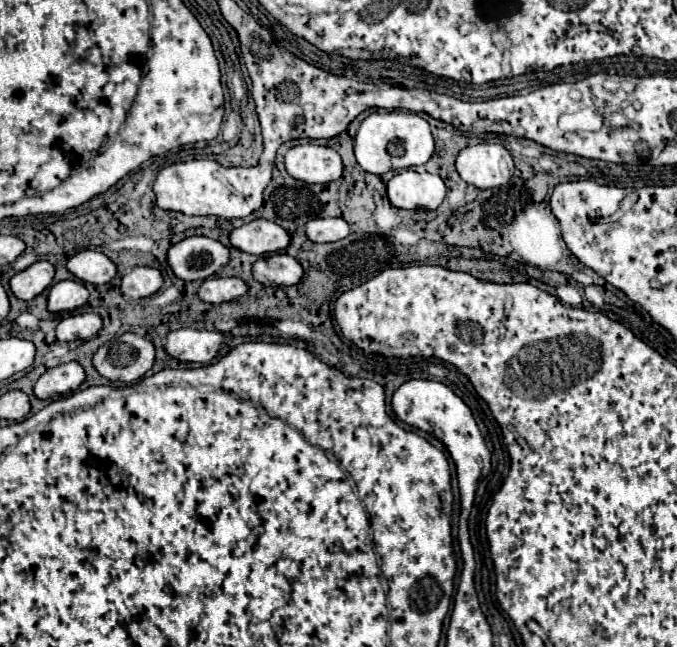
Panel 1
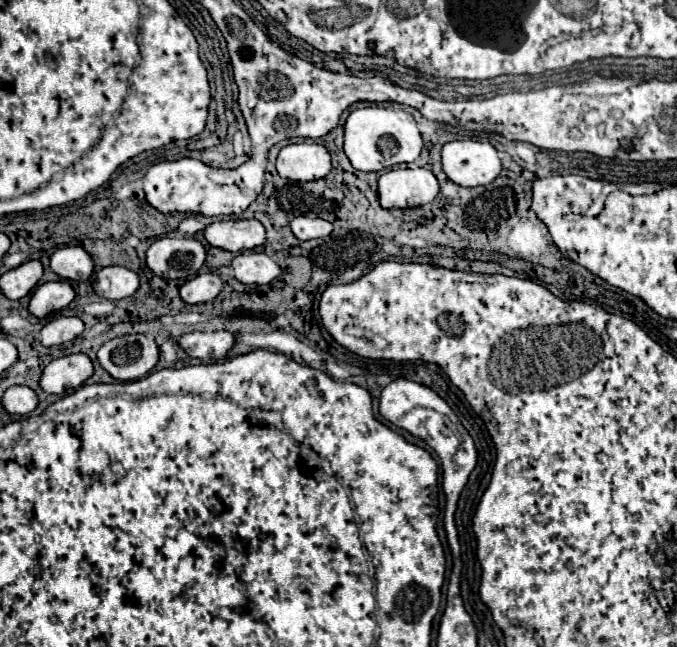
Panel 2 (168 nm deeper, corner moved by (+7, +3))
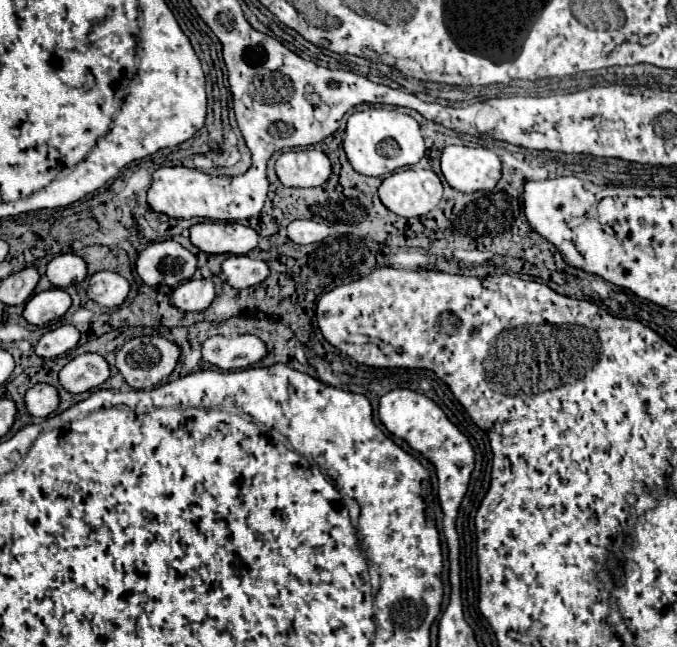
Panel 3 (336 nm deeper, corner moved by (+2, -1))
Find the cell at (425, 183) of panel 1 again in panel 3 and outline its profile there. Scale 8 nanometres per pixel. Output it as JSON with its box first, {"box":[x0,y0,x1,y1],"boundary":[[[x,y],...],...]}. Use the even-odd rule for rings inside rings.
{"box":[379,169,441,217],"boundary":[[[405,169],[385,177],[379,187],[383,205],[401,217],[419,217],[439,205],[441,179],[427,169]]]}

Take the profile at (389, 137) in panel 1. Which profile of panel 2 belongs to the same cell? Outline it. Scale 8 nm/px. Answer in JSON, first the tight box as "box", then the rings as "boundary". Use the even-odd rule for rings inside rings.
{"box":[344,107,422,171],"boundary":[[[364,107],[350,111],[344,125],[344,153],[358,171],[382,171],[398,163],[412,163],[422,151],[422,137],[414,117],[404,109]]]}

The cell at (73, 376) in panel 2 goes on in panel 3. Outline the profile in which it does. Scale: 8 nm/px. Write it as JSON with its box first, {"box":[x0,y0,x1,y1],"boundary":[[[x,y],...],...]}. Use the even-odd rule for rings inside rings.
{"box":[59,353,109,393],"boundary":[[[83,353],[59,371],[59,383],[69,393],[85,393],[109,377],[109,365],[99,353]]]}

